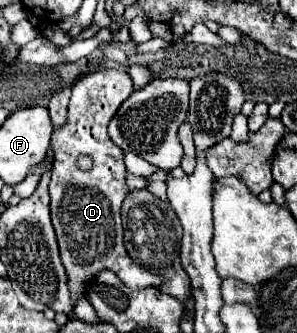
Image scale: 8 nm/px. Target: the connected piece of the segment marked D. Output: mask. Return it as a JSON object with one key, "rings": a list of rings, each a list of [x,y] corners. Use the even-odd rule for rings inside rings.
{"rings":[[[99,69],[79,75],[73,81],[73,95],[67,109],[65,125],[53,129],[51,149],[55,155],[53,175],[49,183],[51,193],[51,219],[59,241],[61,261],[67,271],[71,297],[83,297],[81,285],[99,273],[101,269],[113,269],[121,281],[131,289],[159,287],[161,277],[141,269],[131,261],[123,245],[121,227],[121,203],[125,199],[125,165],[123,151],[113,143],[107,133],[107,125],[119,105],[133,93],[131,77],[119,69]],[[79,157],[91,157],[93,167],[89,171],[79,169]]]}

